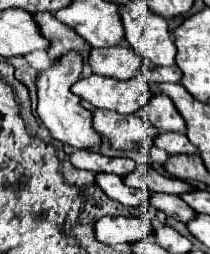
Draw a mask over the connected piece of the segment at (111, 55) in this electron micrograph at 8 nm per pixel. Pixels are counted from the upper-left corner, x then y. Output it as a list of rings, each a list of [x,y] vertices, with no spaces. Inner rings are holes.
[[[114,45],[110,49],[92,49],[88,63],[96,75],[126,81],[140,73],[142,57],[128,45]]]

